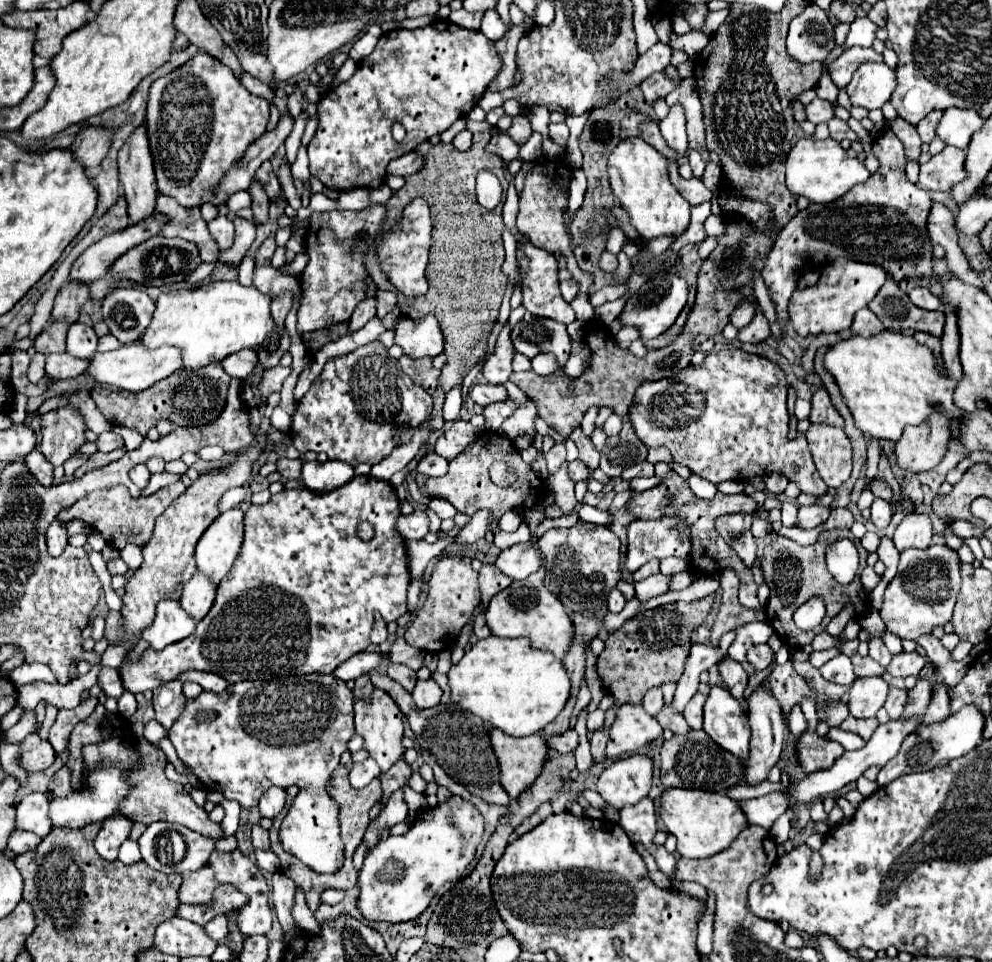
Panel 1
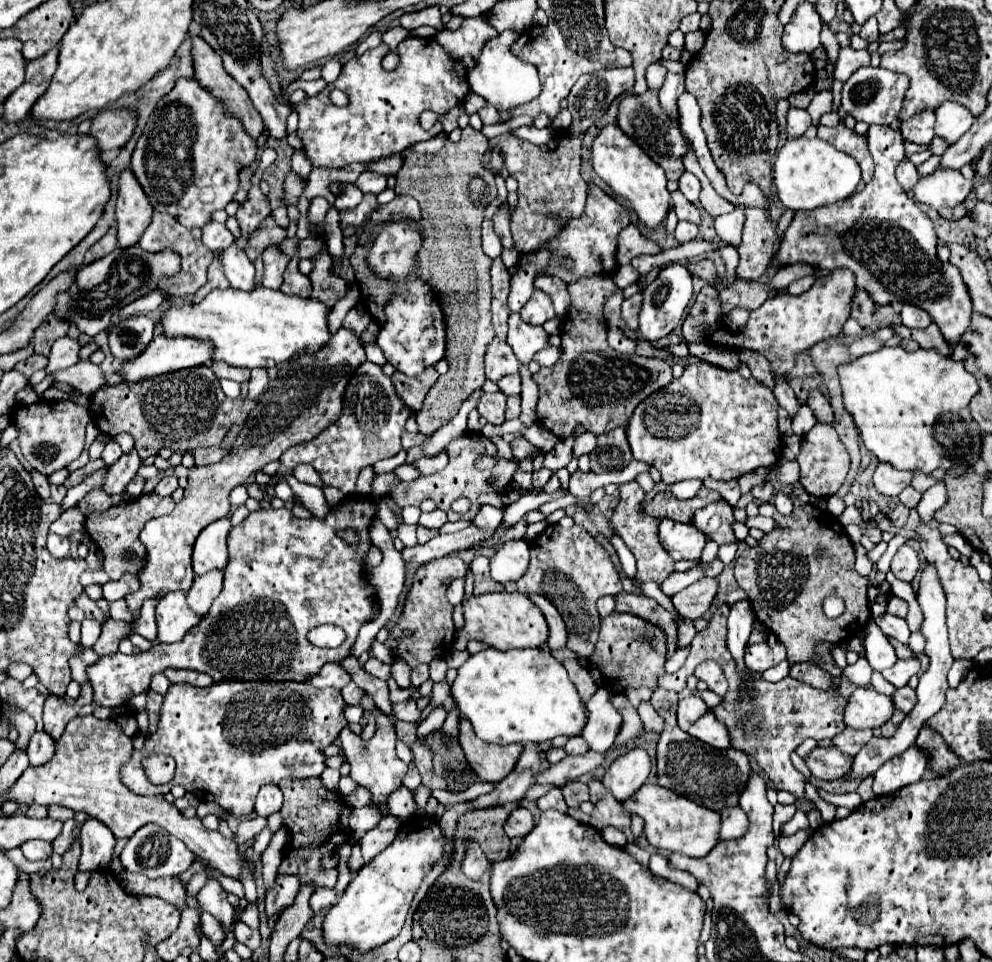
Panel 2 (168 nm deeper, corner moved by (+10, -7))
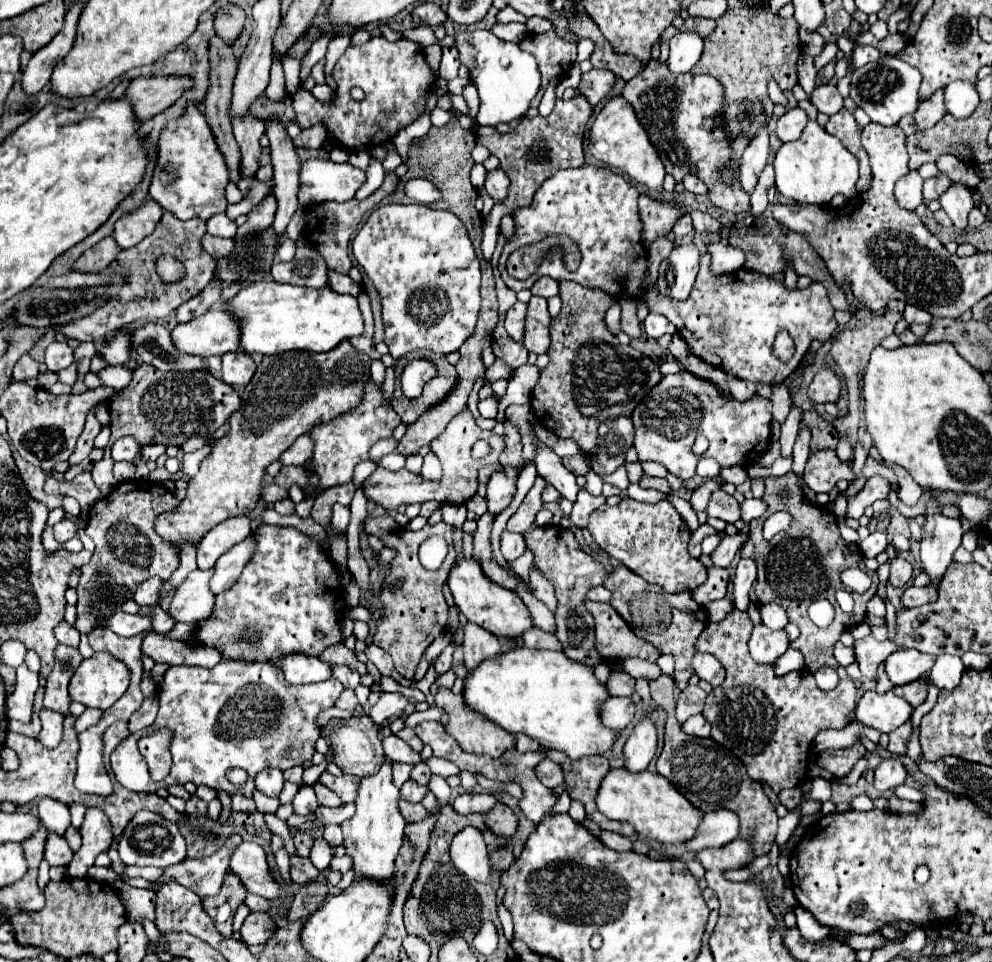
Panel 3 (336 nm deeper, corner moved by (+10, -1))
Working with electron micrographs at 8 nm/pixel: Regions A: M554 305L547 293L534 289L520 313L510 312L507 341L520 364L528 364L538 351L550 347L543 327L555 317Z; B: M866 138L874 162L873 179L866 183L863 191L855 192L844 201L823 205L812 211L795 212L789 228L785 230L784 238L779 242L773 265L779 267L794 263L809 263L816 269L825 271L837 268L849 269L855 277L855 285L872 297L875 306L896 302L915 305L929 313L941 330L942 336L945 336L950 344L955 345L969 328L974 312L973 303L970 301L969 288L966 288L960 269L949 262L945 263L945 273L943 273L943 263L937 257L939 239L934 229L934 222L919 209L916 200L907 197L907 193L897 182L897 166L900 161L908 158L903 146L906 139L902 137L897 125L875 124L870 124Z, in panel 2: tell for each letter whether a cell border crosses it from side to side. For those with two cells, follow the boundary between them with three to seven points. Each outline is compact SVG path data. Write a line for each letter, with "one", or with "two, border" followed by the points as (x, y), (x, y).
A: two, border (520, 313), (519, 315), (526, 322), (542, 326)
B: one

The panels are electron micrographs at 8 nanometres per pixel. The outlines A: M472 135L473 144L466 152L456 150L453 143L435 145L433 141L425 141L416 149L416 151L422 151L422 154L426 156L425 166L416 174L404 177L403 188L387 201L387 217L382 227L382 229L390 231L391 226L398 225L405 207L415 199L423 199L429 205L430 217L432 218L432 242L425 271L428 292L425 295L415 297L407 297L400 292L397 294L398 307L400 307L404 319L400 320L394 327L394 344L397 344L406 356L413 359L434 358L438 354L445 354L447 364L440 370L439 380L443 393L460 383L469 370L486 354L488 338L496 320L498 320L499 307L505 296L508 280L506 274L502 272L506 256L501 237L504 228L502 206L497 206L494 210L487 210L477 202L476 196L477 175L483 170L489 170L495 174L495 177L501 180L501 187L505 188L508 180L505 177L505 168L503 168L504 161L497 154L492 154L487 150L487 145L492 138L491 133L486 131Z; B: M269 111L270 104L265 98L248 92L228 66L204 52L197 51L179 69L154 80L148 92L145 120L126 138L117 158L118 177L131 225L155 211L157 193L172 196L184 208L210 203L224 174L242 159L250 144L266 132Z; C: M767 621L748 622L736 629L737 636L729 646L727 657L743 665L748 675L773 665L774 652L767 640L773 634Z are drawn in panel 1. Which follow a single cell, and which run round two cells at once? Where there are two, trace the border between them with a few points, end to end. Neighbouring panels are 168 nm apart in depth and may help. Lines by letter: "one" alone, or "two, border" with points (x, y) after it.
A: two, border (404, 317), (414, 319), (432, 315), (438, 323), (443, 336), (442, 352)
B: two, border (144, 122), (146, 123), (147, 141), (150, 147), (158, 192)
C: two, border (767, 644), (755, 644), (745, 653), (746, 661), (756, 671)

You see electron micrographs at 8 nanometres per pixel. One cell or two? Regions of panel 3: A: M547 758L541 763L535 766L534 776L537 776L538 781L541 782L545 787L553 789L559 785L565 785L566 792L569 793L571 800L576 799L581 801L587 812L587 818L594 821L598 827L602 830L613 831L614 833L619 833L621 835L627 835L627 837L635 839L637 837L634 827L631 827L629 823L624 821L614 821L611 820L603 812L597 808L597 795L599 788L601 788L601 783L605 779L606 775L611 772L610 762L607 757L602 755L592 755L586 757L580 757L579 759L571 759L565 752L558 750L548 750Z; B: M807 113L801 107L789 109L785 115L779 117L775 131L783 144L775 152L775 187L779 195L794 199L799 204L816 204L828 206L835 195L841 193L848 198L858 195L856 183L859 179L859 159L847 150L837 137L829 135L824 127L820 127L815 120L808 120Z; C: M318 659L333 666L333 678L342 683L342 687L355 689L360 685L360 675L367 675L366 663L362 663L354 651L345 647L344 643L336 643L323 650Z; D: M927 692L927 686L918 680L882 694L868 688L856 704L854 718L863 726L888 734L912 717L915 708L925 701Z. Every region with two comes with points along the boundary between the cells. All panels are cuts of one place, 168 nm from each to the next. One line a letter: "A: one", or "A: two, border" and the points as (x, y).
A: two, border (548, 759), (550, 758), (561, 767), (565, 784)
B: two, border (808, 120), (797, 138), (786, 140), (783, 143)
C: two, border (332, 665), (345, 664), (360, 674)
D: two, border (892, 689), (902, 698), (913, 710)

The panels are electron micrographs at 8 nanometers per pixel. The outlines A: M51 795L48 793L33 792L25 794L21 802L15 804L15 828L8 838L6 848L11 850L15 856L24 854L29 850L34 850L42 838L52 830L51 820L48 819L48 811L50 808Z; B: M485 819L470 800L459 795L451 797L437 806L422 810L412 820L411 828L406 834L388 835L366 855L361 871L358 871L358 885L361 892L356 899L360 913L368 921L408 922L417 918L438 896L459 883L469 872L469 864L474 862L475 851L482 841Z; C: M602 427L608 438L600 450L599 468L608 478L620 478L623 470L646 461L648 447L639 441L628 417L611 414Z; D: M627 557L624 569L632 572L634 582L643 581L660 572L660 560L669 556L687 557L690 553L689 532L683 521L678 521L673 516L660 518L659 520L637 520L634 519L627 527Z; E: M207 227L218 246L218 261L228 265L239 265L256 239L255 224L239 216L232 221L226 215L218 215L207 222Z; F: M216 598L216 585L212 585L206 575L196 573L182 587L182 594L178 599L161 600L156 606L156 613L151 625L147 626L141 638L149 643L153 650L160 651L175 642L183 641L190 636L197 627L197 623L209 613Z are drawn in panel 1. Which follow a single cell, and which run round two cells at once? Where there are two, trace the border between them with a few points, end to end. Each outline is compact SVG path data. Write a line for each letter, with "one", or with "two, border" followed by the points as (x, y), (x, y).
A: two, border (16, 828), (30, 831), (41, 839)
B: one
C: two, border (623, 417), (621, 429), (608, 437)
D: two, border (659, 560), (656, 558), (650, 559), (632, 573)
E: two, border (232, 221), (234, 227), (233, 240), (231, 245), (219, 254)
F: two, border (178, 599), (178, 604), (197, 622)

